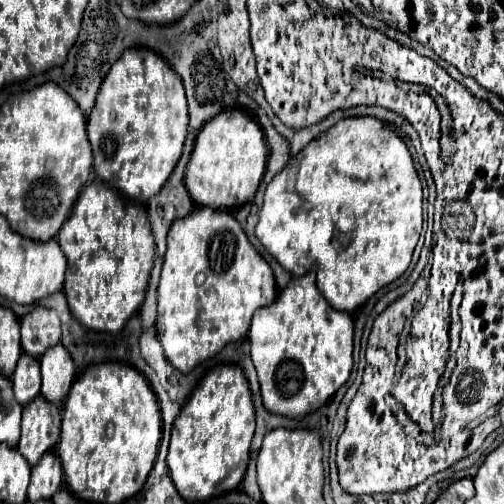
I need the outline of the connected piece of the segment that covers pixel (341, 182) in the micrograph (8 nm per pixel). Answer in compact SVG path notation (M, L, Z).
M349 117L343 119L339 123L335 123L329 131L321 133L319 137L315 137L297 157L293 157L287 167L277 173L273 177L273 181L267 185L265 191L265 203L259 211L259 223L257 223L257 237L263 243L263 247L293 275L305 275L309 273L313 267L317 271L317 287L319 291L323 291L325 299L333 305L339 307L343 311L355 311L357 307L361 307L371 295L375 295L381 287L393 283L395 279L399 279L413 257L413 249L417 245L419 233L421 233L421 225L423 225L423 209L421 209L421 183L411 159L411 153L407 149L407 145L403 143L403 139L391 131L383 121L375 119L375 117Z

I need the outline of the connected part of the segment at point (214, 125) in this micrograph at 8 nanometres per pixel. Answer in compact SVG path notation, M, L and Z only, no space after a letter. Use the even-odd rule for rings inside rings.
M241 109L221 111L215 119L209 119L199 131L195 149L191 153L185 187L197 205L211 209L235 209L253 201L261 183L269 157L269 147L261 125Z

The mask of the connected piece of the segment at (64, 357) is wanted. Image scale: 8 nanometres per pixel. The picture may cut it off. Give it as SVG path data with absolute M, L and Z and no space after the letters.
M55 345L51 351L45 351L41 357L41 375L41 395L55 405L63 405L75 379L75 363L63 345Z

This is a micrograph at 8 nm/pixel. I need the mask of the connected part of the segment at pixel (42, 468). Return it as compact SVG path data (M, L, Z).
M47 451L43 459L33 467L31 471L31 483L29 483L29 501L43 501L51 499L63 483L63 469L59 463L59 457L53 451Z

